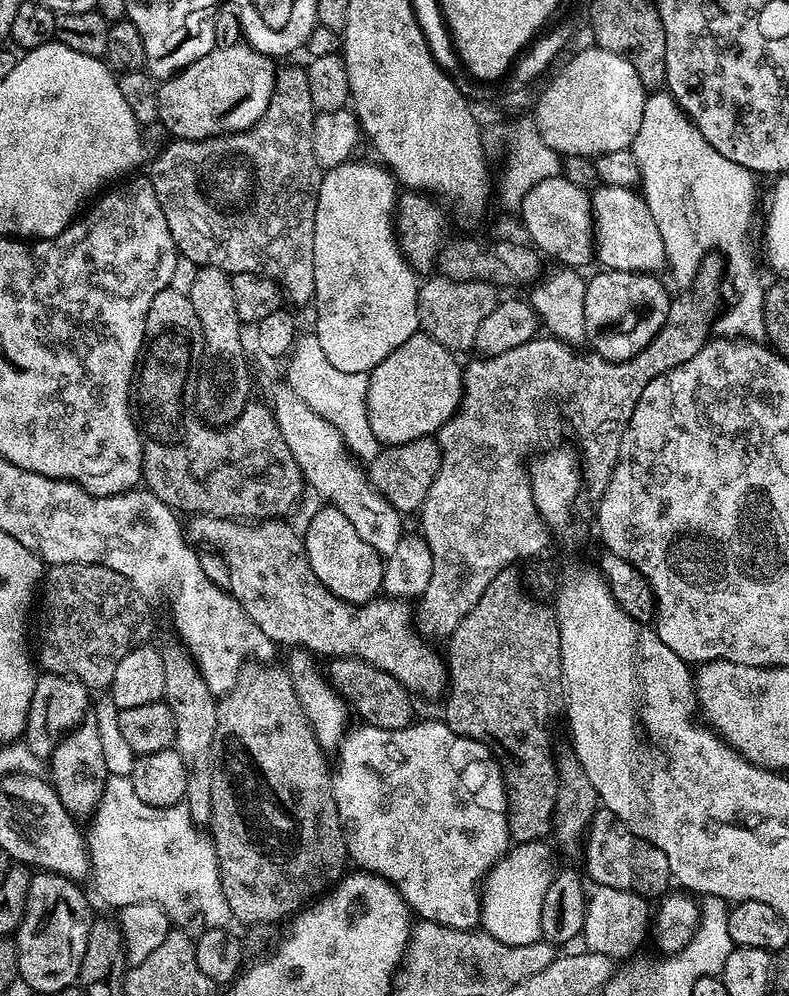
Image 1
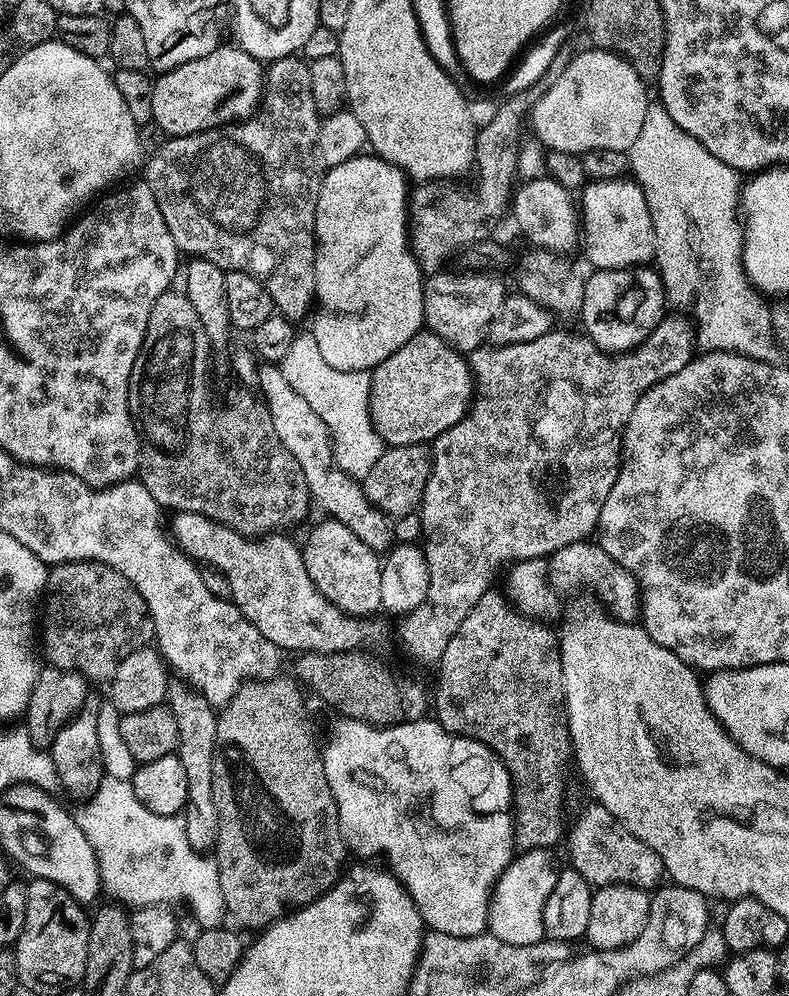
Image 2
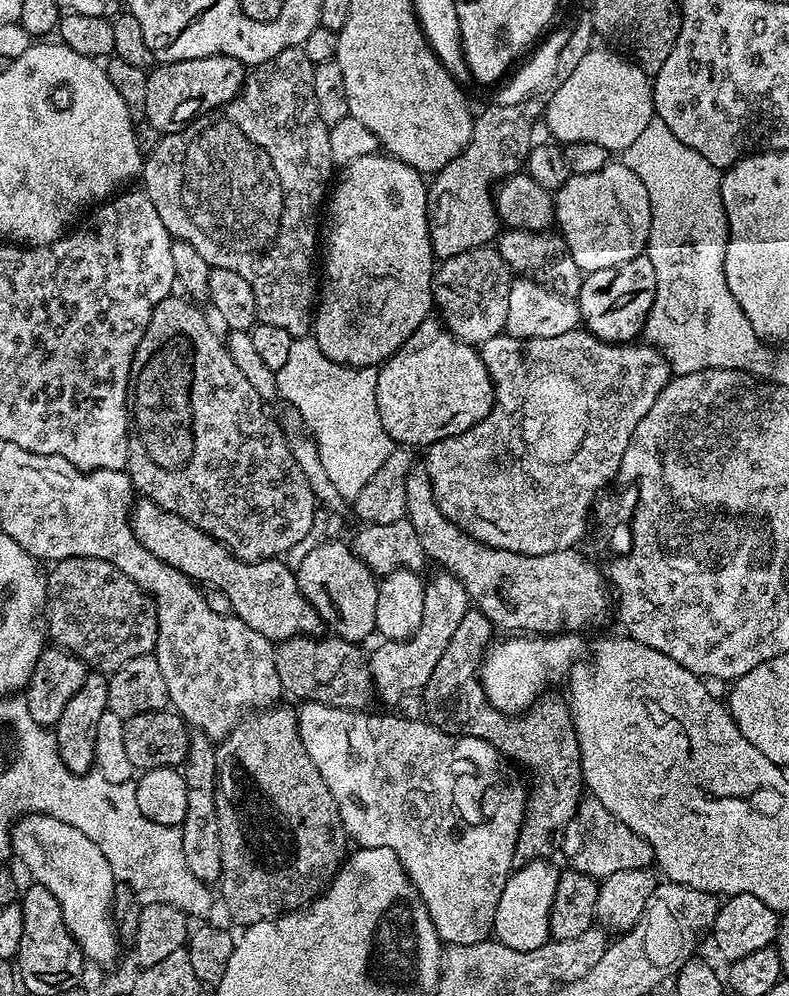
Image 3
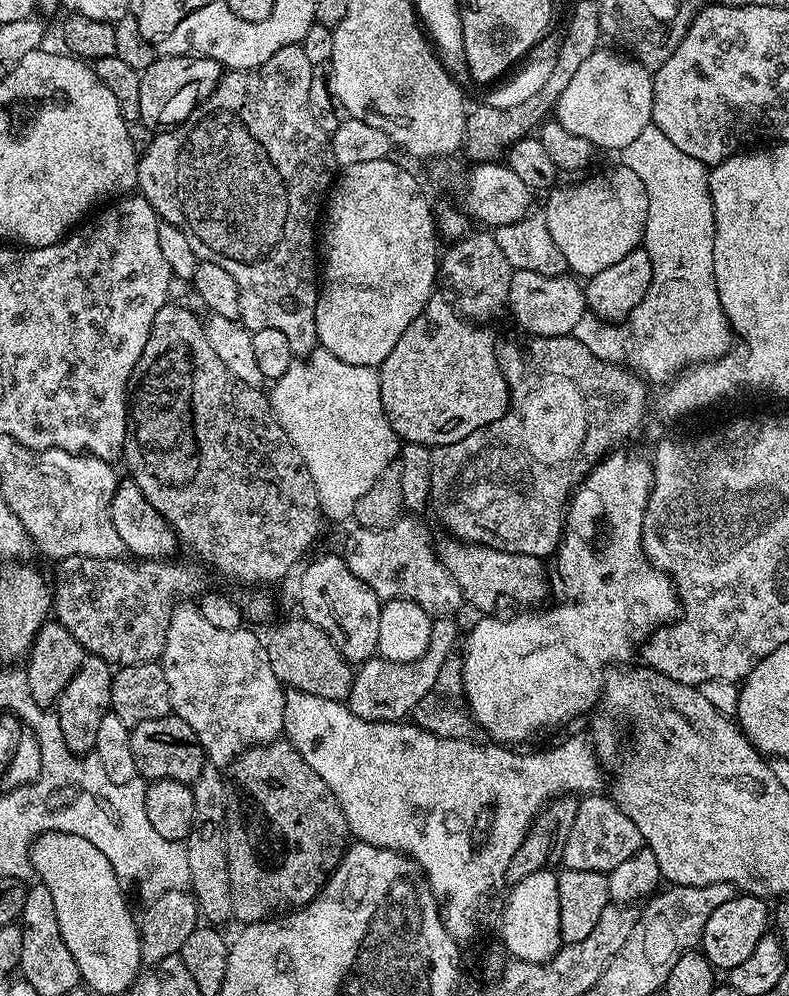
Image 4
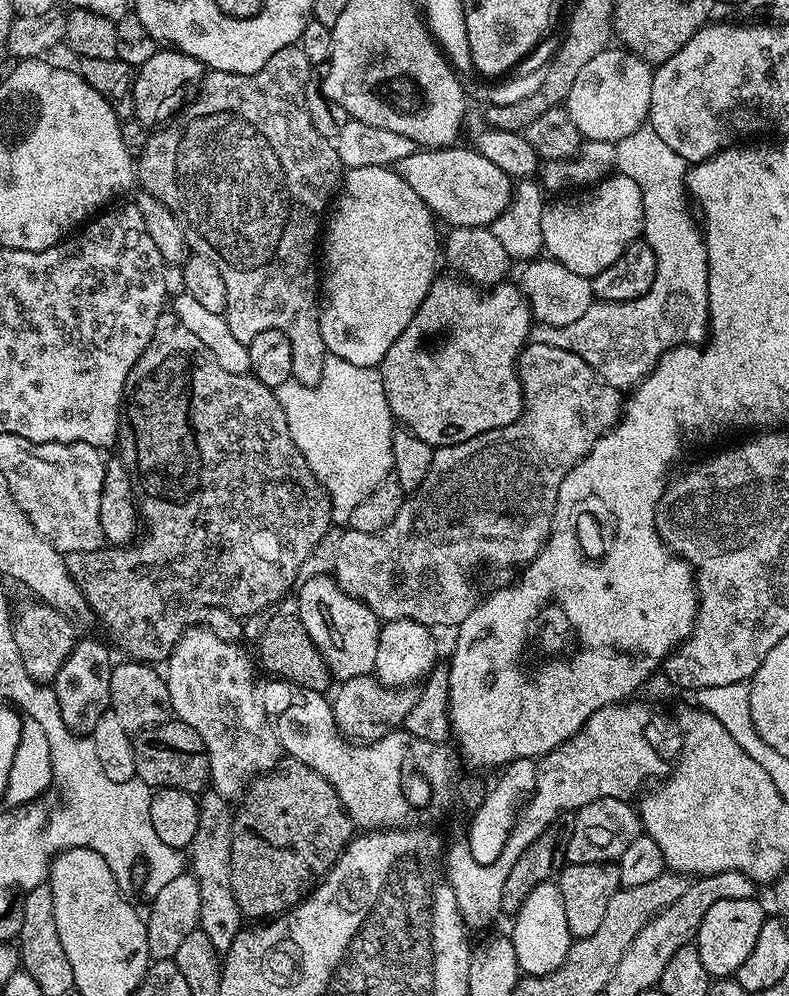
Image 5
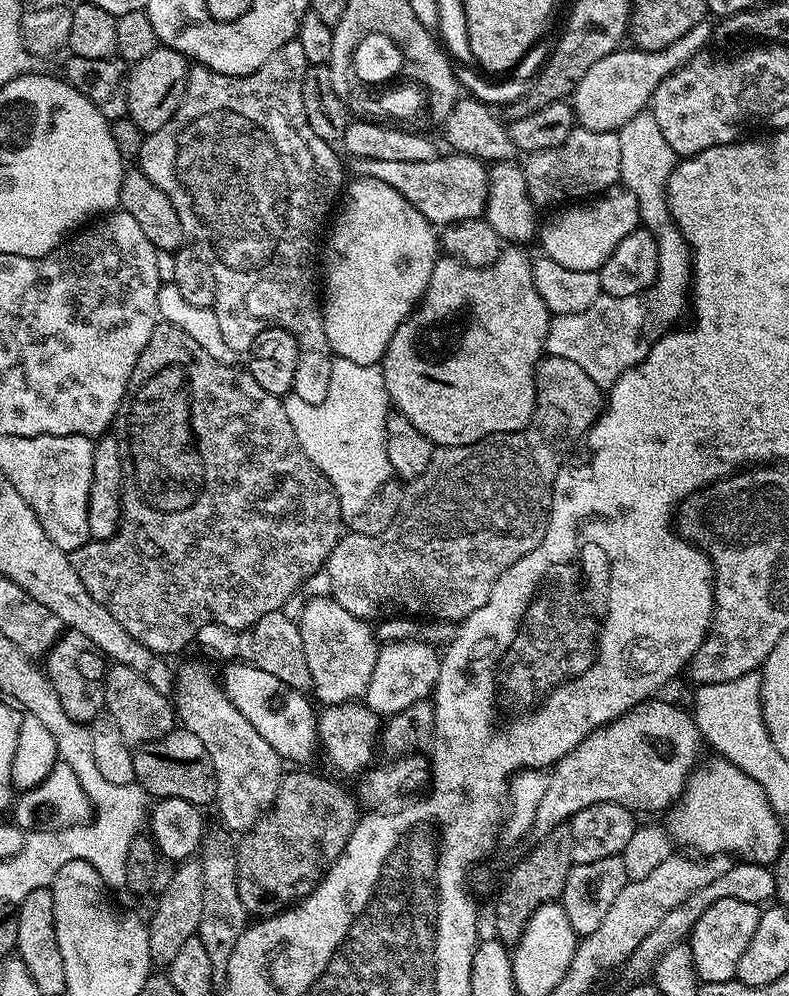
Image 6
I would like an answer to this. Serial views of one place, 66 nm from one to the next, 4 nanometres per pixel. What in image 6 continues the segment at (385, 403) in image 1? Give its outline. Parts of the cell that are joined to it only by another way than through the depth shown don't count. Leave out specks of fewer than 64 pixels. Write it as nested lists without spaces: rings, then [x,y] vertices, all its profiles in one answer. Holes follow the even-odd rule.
[[[520,246],[505,247],[497,260],[492,264],[487,264],[485,268],[464,264],[456,257],[449,255],[437,259],[424,296],[420,299],[416,309],[404,319],[402,326],[398,326],[398,330],[394,330],[394,338],[390,338],[390,346],[386,346],[382,367],[391,407],[399,415],[410,418],[410,422],[414,422],[418,431],[426,434],[426,438],[432,441],[433,445],[456,447],[468,443],[478,443],[480,439],[499,432],[520,432],[528,426],[536,412],[536,365],[545,355],[544,339],[548,333],[550,313],[546,302],[542,302],[542,294],[538,294],[538,290],[534,286],[533,257],[527,256],[523,250],[525,249]]]

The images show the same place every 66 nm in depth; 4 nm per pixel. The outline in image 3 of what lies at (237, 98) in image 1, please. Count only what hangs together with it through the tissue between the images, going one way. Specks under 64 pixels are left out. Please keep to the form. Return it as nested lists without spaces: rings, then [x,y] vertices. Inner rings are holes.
[[[229,56],[190,58],[173,64],[157,63],[148,72],[144,120],[162,134],[179,132],[196,117],[233,100],[244,87],[245,79],[245,65]]]

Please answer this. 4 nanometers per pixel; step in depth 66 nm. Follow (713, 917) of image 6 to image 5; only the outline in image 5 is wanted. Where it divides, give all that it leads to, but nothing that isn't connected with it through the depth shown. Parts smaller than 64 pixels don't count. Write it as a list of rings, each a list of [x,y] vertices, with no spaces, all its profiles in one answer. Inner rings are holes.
[[[722,898],[722,902],[714,902],[714,906],[706,910],[706,918],[702,918],[702,926],[698,926],[694,943],[709,976],[735,977],[738,966],[742,966],[750,950],[754,950],[754,941],[766,919],[764,908],[758,901],[756,898]]]

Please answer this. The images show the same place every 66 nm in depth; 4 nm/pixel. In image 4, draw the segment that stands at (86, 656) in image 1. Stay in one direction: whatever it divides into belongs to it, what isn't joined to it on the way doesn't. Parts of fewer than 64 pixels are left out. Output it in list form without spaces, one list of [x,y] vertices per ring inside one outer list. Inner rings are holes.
[[[71,556],[65,560],[59,561],[56,567],[56,584],[54,580],[54,616],[59,624],[66,626],[66,630],[70,630],[70,634],[74,634],[74,638],[84,647],[85,653],[90,656],[97,656],[113,666],[123,666],[126,664],[138,664],[147,666],[148,663],[159,661],[160,655],[164,652],[166,646],[166,630],[170,626],[170,618],[172,617],[172,609],[174,605],[181,599],[183,592],[192,592],[196,588],[196,576],[184,564],[172,564],[171,559],[151,561],[150,566],[147,563],[140,562],[136,564],[127,564],[124,558],[90,558],[89,556]]]

